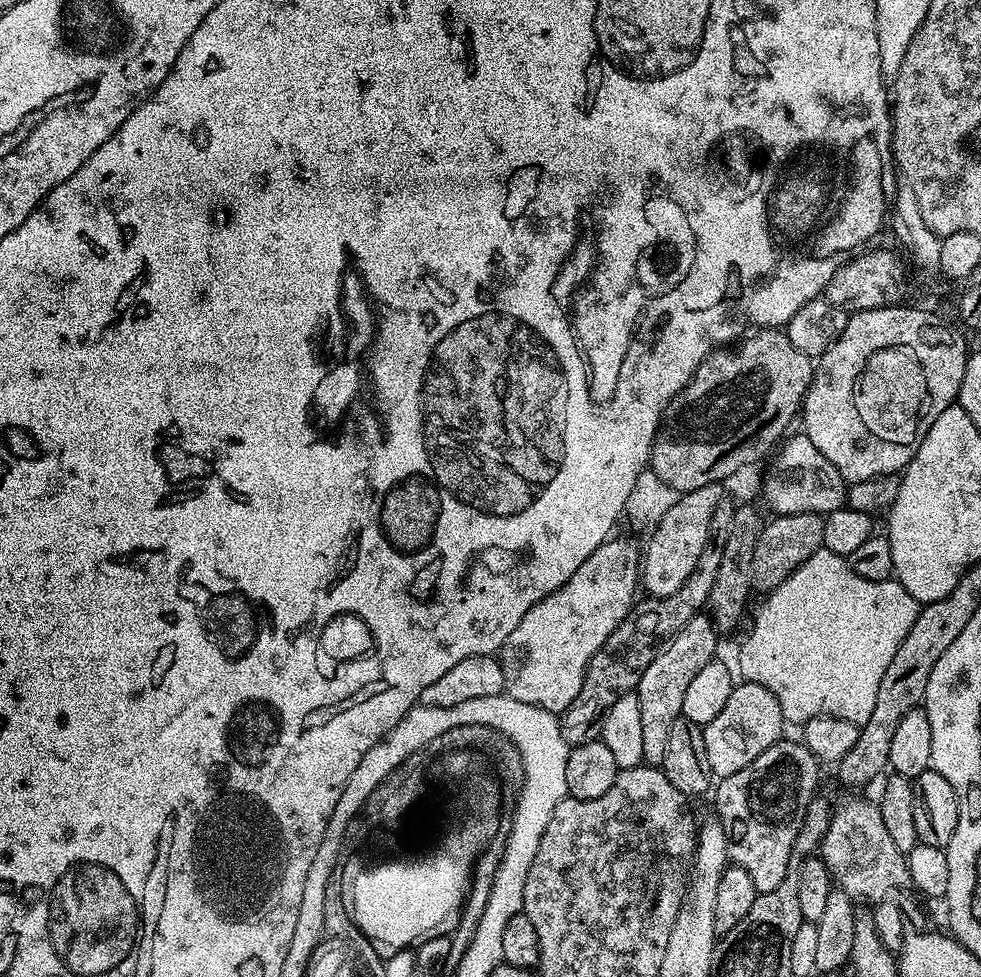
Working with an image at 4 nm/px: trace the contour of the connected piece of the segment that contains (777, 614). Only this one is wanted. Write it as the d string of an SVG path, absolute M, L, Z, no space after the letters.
M825 547L819 548L782 586L767 593L765 600L768 601L761 606L760 613L757 614L756 621L753 622L752 629L749 630L748 637L740 648L740 672L744 675L741 677L749 684L757 684L770 690L770 694L778 698L778 706L782 706L782 714L789 725L803 726L815 716L832 716L834 719L844 719L854 725L863 726L870 718L870 714L874 714L874 702L878 702L878 688L882 682L882 676L886 674L890 660L894 658L894 654L898 654L898 648L910 634L916 616L920 613L921 605L917 604L911 594L900 585L899 580L893 578L882 582L870 582L854 574L851 563L845 557L834 554Z

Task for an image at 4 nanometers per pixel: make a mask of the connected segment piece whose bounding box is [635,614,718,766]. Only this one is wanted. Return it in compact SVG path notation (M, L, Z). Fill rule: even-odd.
M698 614L678 630L678 634L659 654L646 666L646 674L636 687L638 703L642 705L642 754L644 764L648 766L663 765L667 747L670 746L670 730L674 730L674 722L681 719L683 702L690 682L694 681L706 664L717 659L716 639L718 633L712 618L707 614Z

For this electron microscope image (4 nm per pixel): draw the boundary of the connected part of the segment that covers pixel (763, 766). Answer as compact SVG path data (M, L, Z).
M782 738L770 750L758 754L738 774L723 777L714 788L715 815L726 830L728 859L750 874L757 893L774 890L786 878L794 838L798 838L806 810L817 795L821 767L817 756L799 739L788 739Z

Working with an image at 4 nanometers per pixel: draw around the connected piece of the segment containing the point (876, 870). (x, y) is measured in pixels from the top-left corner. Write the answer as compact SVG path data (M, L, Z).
M860 794L853 800L844 800L840 805L831 809L828 817L828 829L822 838L818 849L818 855L824 861L832 874L832 879L849 896L860 900L872 900L871 902L880 902L891 894L895 888L900 888L903 884L909 883L908 861L905 853L894 846L894 841L890 839L890 833L886 831L886 825L882 819L882 810L875 799L863 800Z

